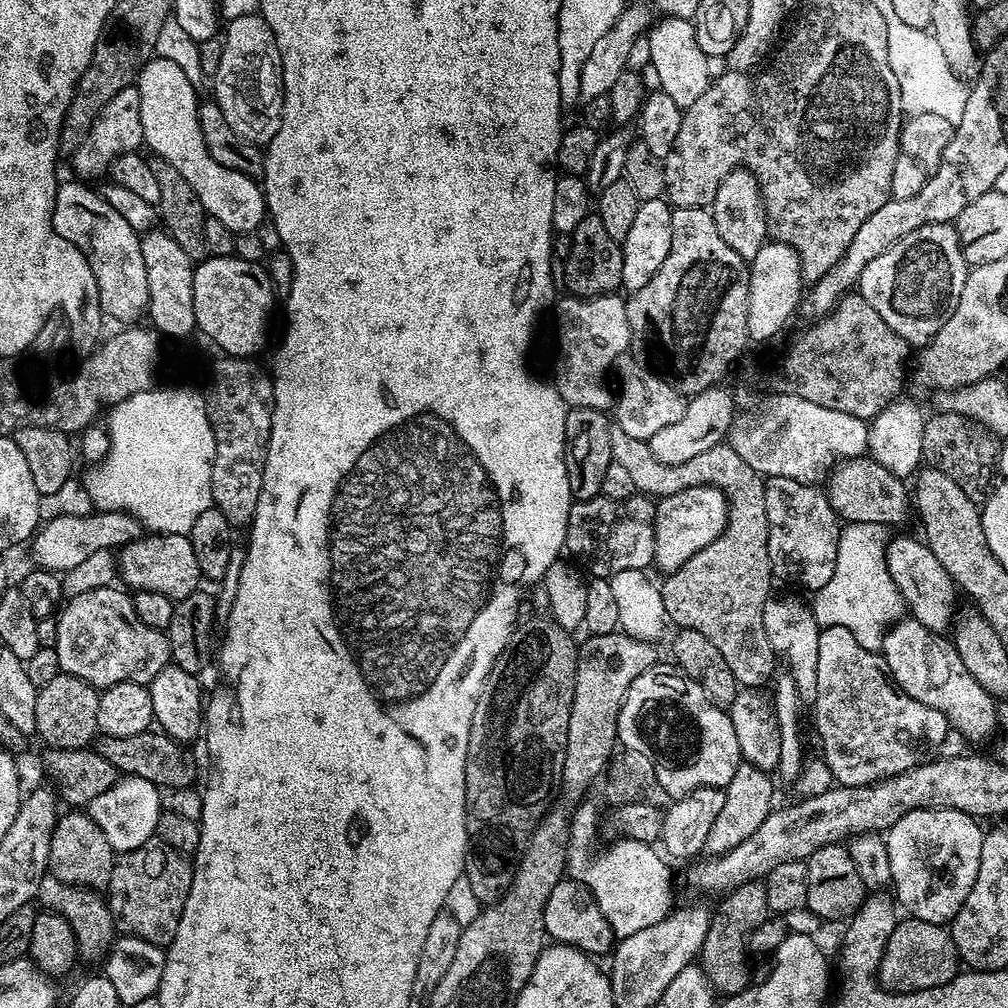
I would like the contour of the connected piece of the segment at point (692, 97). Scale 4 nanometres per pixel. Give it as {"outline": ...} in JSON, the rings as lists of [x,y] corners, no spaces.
{"outline":[[[664,16],[655,21],[646,37],[650,42],[650,68],[656,71],[659,91],[670,94],[682,110],[694,106],[694,102],[706,94],[710,83],[710,57],[704,53],[702,46],[698,46],[692,20],[683,16]]]}

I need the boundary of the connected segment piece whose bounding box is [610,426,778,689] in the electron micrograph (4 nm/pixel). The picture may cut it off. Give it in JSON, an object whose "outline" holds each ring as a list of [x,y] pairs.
{"outline":[[[613,426],[610,430],[610,450],[614,463],[624,467],[631,475],[637,493],[663,498],[676,491],[686,490],[687,487],[698,487],[703,484],[723,489],[728,500],[728,520],[725,522],[725,528],[718,534],[718,538],[714,539],[714,542],[710,542],[704,549],[698,550],[680,569],[669,572],[663,577],[664,580],[660,584],[662,602],[666,606],[668,620],[676,623],[677,629],[698,630],[698,634],[710,638],[713,646],[721,652],[726,666],[730,666],[730,674],[734,674],[737,685],[743,686],[745,689],[759,689],[764,686],[762,684],[767,685],[777,671],[778,656],[773,652],[763,626],[763,607],[766,606],[774,588],[770,554],[767,553],[765,477],[761,476],[759,472],[755,472],[750,466],[746,466],[746,462],[742,462],[736,449],[728,442],[710,446],[710,450],[702,450],[702,454],[689,458],[686,462],[667,464],[660,462],[654,456],[647,440],[630,438],[630,434],[626,434],[626,430]]]}

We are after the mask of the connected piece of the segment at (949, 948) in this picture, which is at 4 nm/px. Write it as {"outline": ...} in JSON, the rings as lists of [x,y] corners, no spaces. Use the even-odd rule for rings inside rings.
{"outline":[[[901,919],[884,943],[878,979],[889,992],[917,992],[942,988],[961,971],[962,961],[954,946],[951,931],[945,925]]]}

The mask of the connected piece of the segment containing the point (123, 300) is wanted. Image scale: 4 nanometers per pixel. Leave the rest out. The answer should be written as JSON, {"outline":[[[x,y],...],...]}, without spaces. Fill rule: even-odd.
{"outline":[[[76,182],[80,184],[64,184],[61,183],[56,189],[56,197],[52,203],[52,229],[58,234],[62,234],[62,238],[66,238],[66,242],[70,242],[74,246],[78,246],[78,250],[82,250],[82,254],[88,257],[88,265],[94,274],[94,282],[98,286],[98,298],[100,299],[100,310],[105,317],[108,316],[112,320],[128,320],[124,322],[136,322],[139,316],[145,315],[148,306],[148,287],[146,286],[146,262],[142,262],[142,250],[140,249],[140,236],[130,226],[130,222],[126,222],[126,218],[122,218],[122,214],[118,214],[118,210],[114,210],[114,206],[110,206],[99,191],[96,192],[92,188],[87,188],[87,183]]]}

